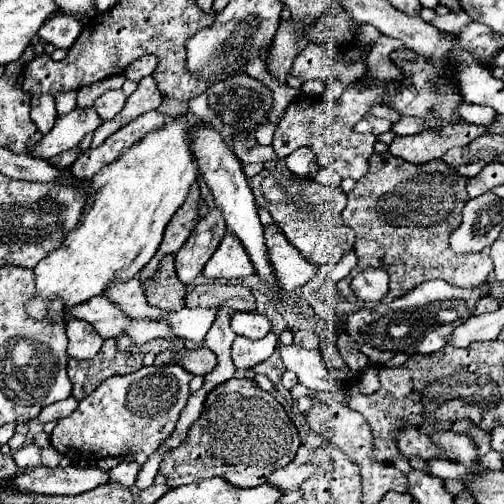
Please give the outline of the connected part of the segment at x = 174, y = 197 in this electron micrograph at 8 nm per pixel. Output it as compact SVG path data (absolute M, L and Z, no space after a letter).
M191 112L177 116L173 124L163 126L157 132L149 132L141 142L137 142L131 150L127 150L119 160L107 164L99 174L91 178L91 194L87 198L87 206L81 214L79 224L75 230L67 234L63 240L61 248L45 256L35 268L35 298L31 298L25 308L27 314L33 320L53 320L51 316L51 302L61 300L63 312L71 310L77 304L83 304L91 300L93 296L105 294L107 286L111 282L125 282L135 276L139 276L141 268L153 258L157 252L161 240L163 240L163 230L175 210L185 202L189 186L195 182L197 176L197 164L195 158L189 150L189 130L193 124L201 124Z

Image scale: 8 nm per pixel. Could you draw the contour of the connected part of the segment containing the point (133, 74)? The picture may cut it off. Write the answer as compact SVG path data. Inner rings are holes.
M143 56L143 58L137 58L127 70L125 70L125 78L133 80L133 82L139 82L141 78L145 76L151 76L155 72L159 64L159 58L157 56Z

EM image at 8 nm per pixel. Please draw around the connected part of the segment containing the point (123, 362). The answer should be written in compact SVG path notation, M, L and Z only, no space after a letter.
M105 340L101 352L97 352L91 360L75 360L69 358L67 374L73 382L73 396L77 400L83 400L89 396L103 380L117 376L117 374L131 374L137 372L143 366L141 354L125 354L119 352L115 346L115 340Z

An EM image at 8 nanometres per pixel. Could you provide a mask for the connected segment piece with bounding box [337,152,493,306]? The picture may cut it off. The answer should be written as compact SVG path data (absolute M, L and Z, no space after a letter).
M373 154L369 160L367 176L355 182L353 192L347 196L347 208L343 210L343 222L355 232L355 256L357 266L337 284L339 294L357 306L363 302L351 292L349 282L365 268L383 268L389 274L389 294L385 300L395 300L407 294L421 282L443 278L445 282L471 288L481 286L493 270L487 254L457 256L449 250L449 234L461 222L461 210L467 202L467 178L459 176L441 160L415 166L401 158L385 154Z

